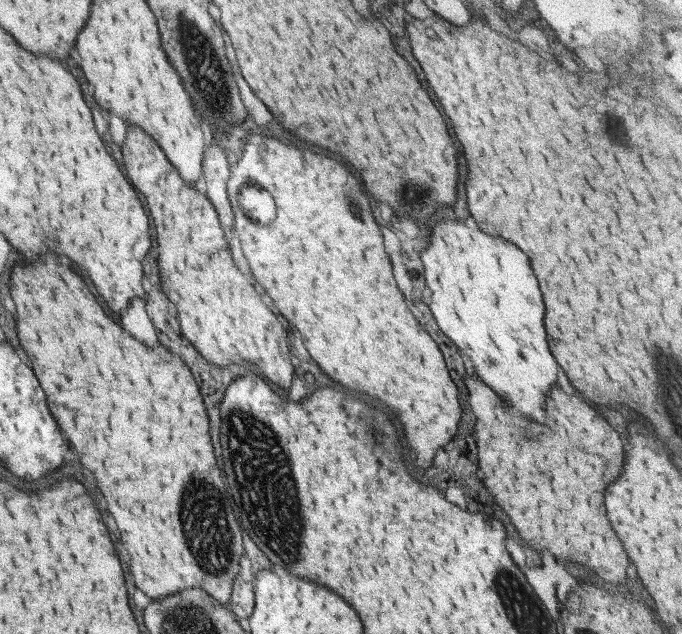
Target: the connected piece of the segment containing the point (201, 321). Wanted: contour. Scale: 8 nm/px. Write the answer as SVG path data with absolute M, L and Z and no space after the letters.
M128 126L128 136L122 148L122 160L126 178L130 184L144 194L146 208L150 208L150 216L155 220L156 242L158 242L158 270L163 293L168 300L178 308L179 332L197 348L202 358L209 360L214 366L230 366L230 364L254 364L264 381L279 386L282 390L289 390L295 374L294 366L290 361L293 349L289 346L288 328L282 318L276 316L274 308L265 298L262 290L254 288L252 282L238 271L232 254L226 248L224 234L218 218L218 213L206 198L203 185L200 183L200 192L182 182L180 173L174 170L174 165L166 158L156 141L136 126Z

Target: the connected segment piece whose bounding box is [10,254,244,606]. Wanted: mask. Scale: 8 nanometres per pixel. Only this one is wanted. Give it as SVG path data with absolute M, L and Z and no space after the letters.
M48 254L48 256L40 256L34 262L30 262L32 266L14 266L10 290L12 290L12 300L16 304L17 335L20 338L22 350L26 352L32 362L32 370L36 379L40 382L42 390L48 392L48 404L58 404L58 406L50 406L50 412L54 414L56 424L60 426L66 440L78 452L82 466L88 468L96 476L94 478L96 486L104 494L104 498L108 502L108 510L114 516L118 530L122 534L122 544L126 546L126 550L130 554L130 570L134 576L134 584L144 594L148 594L152 600L176 594L184 588L202 588L204 592L214 596L220 604L228 606L232 584L234 584L234 578L240 574L240 558L244 554L242 530L234 516L232 498L228 496L228 488L222 478L222 470L216 464L216 456L214 456L212 440L210 440L210 432L208 432L210 422L206 416L206 408L202 404L203 398L200 396L199 386L192 378L192 372L180 358L172 356L169 348L164 348L164 346L146 348L138 340L130 338L130 334L118 322L114 322L112 318L108 318L104 314L102 306L98 304L96 296L88 290L84 280L78 274L74 274L72 268L68 268L68 266L58 268L58 264L54 264L54 260L56 260L56 254Z

